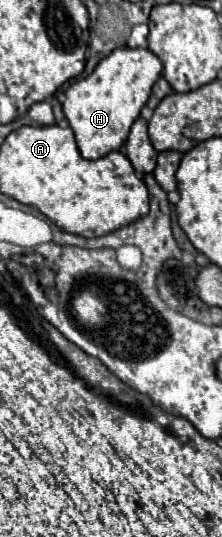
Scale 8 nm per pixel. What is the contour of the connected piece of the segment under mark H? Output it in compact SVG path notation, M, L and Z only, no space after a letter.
M122 47L104 57L88 77L74 81L66 89L62 109L84 159L100 159L106 153L120 149L160 75L162 63L150 49Z

